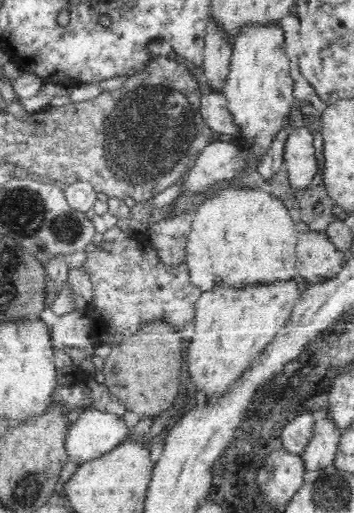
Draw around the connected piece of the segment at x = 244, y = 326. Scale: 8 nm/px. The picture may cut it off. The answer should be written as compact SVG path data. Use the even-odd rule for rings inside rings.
M295 278L242 287L215 285L203 291L203 296L197 300L197 334L187 354L187 371L195 382L196 392L205 394L206 400L224 393L287 324L299 294L301 290Z

